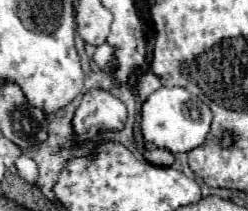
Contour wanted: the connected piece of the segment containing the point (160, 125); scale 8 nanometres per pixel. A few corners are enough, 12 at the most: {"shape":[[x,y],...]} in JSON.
{"shape":[[185,88],[143,102],[147,144],[179,154],[205,144],[211,108]]}

